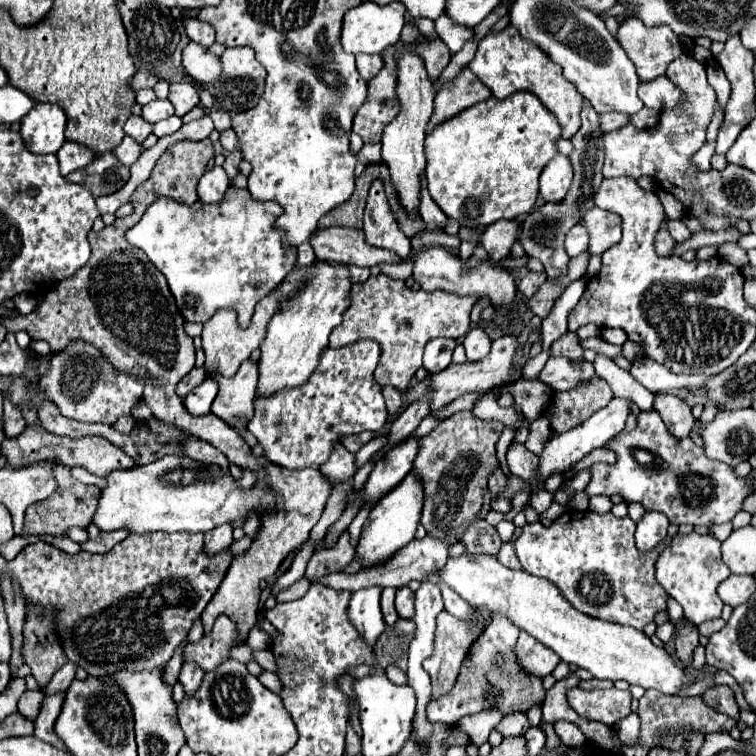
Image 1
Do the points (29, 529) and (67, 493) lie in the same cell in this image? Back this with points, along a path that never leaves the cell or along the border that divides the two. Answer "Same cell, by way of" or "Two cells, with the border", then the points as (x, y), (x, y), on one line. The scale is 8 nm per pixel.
Same cell, by way of (50, 514), (62, 501)

